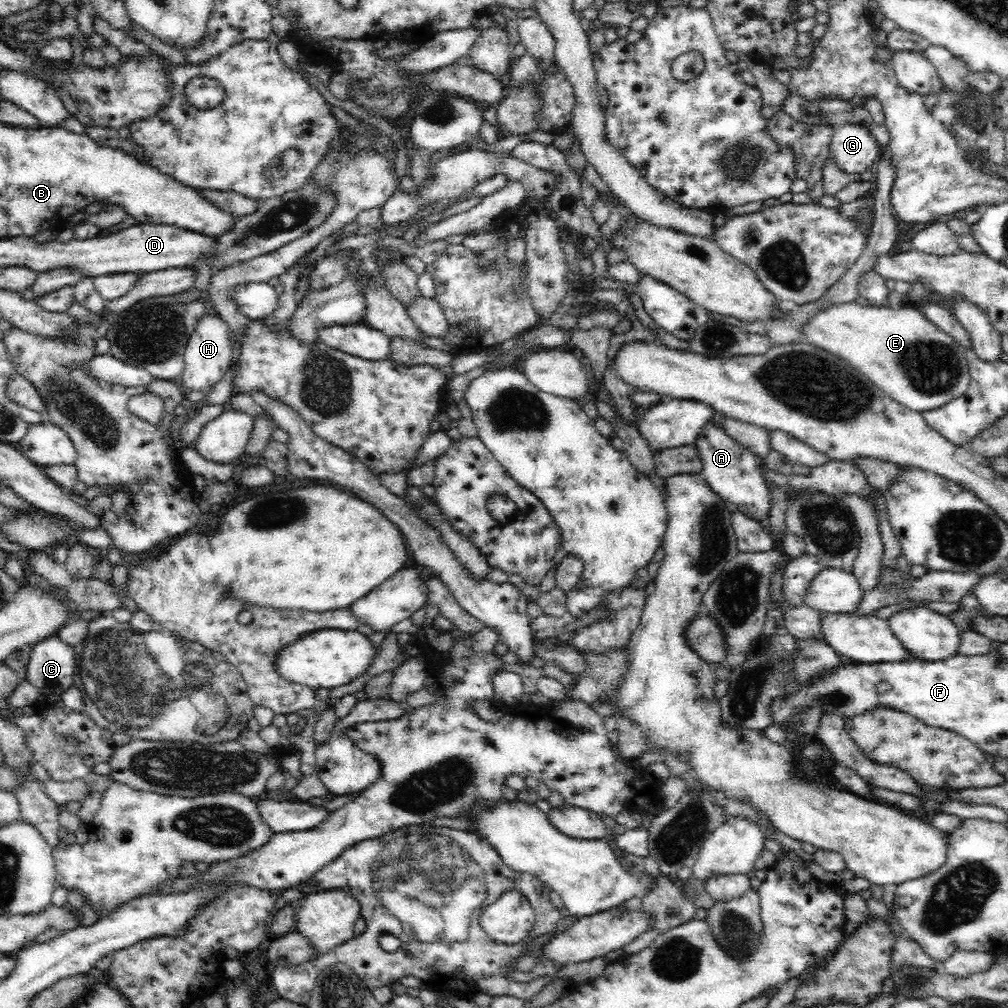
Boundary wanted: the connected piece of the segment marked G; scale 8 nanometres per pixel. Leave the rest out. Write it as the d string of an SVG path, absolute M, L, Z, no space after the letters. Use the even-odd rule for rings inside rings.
M845 124L833 127L829 143L829 154L840 170L858 174L874 167L881 147L867 126Z

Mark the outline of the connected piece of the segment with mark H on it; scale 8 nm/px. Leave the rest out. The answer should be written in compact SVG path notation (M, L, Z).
M216 312L206 313L196 322L195 331L188 337L187 347L184 348L183 354L185 367L181 375L182 384L186 386L186 390L208 392L212 387L224 385L223 375L232 360L233 343L230 338L228 323L224 322Z

